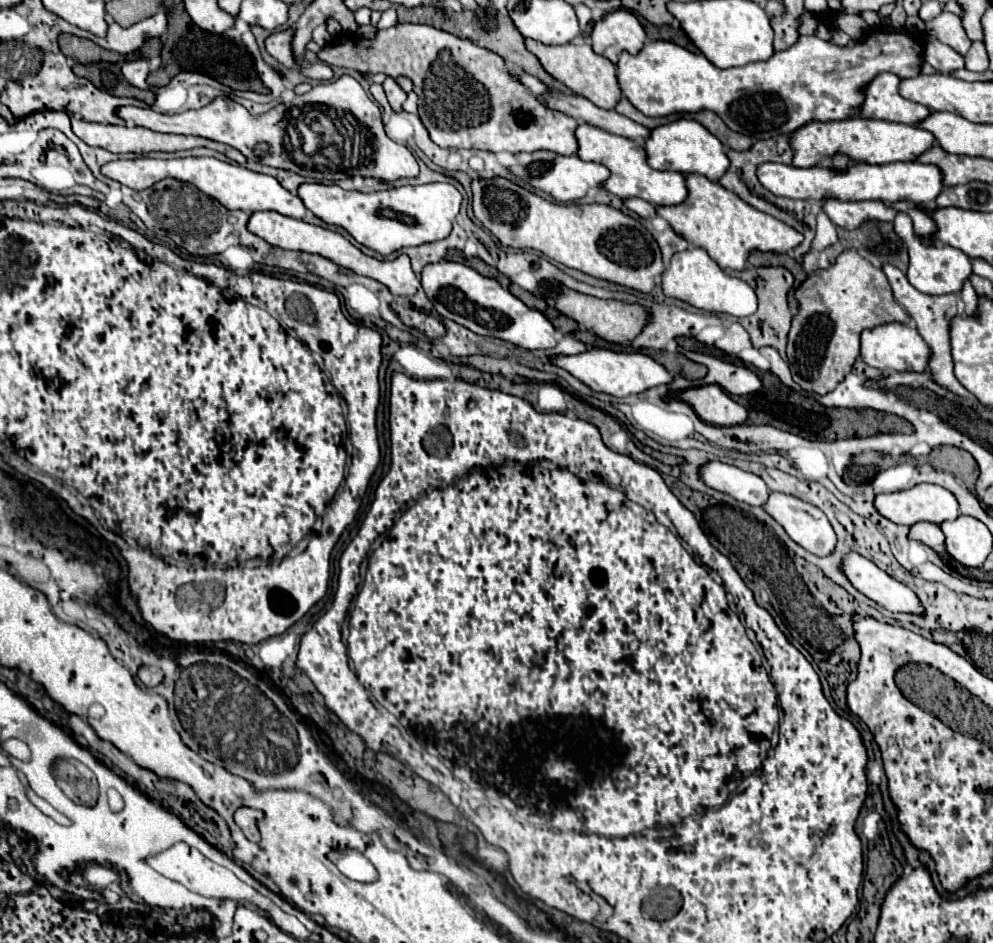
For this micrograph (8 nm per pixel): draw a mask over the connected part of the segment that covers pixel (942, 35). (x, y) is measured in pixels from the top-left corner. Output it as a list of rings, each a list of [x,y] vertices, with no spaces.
[[[942,12],[940,16],[936,16],[934,20],[926,22],[926,34],[938,38],[940,42],[952,46],[956,52],[960,52],[962,56],[970,50],[972,42],[968,40],[962,22],[956,14],[952,12]]]

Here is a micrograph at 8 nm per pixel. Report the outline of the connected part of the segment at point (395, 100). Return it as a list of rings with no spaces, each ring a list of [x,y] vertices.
[[[386,78],[382,86],[384,86],[384,90],[386,90],[386,96],[388,96],[388,102],[390,102],[392,110],[394,110],[394,112],[400,112],[400,110],[402,110],[402,104],[404,104],[404,100],[406,100],[406,92],[404,92],[392,78]]]

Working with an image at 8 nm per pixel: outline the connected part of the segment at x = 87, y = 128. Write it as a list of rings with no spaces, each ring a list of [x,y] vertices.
[[[72,116],[72,132],[86,142],[88,146],[98,146],[104,148],[108,152],[134,152],[134,154],[146,154],[146,152],[154,152],[154,150],[162,150],[162,152],[176,152],[176,150],[188,150],[188,148],[196,148],[196,146],[204,146],[204,148],[212,148],[216,152],[226,154],[230,160],[238,162],[238,164],[246,164],[246,158],[232,146],[224,146],[220,142],[208,140],[208,138],[198,138],[198,136],[178,136],[178,134],[162,134],[162,132],[152,132],[148,128],[140,128],[140,126],[112,126],[112,124],[96,124],[96,122],[84,122]]]

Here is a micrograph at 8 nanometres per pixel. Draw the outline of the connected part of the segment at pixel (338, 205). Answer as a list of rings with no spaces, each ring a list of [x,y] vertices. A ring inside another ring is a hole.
[[[304,182],[298,186],[298,196],[304,206],[322,222],[344,228],[356,242],[368,246],[382,256],[388,256],[406,246],[420,246],[446,238],[462,204],[462,196],[452,184],[440,182],[390,188],[370,194],[348,192],[336,184]]]

